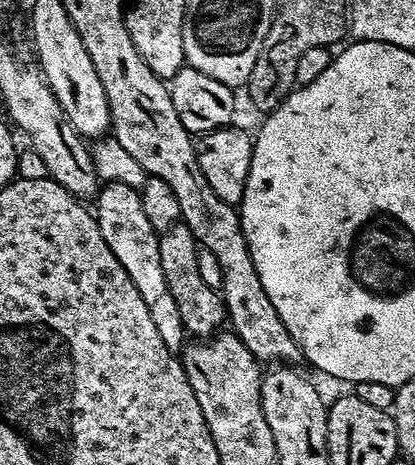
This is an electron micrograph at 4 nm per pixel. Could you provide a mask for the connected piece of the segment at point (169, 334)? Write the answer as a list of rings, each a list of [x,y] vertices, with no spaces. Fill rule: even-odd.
[[[106,183],[96,194],[96,216],[100,235],[104,235],[104,243],[112,247],[112,255],[120,259],[124,271],[128,271],[128,279],[136,283],[136,291],[140,291],[140,299],[148,306],[148,315],[152,315],[152,323],[156,323],[156,331],[160,331],[160,339],[175,351],[184,345],[184,330],[180,311],[176,311],[176,299],[172,299],[172,291],[168,291],[168,283],[164,280],[164,270],[160,267],[160,234],[148,223],[144,215],[144,203],[141,192],[124,183]]]

